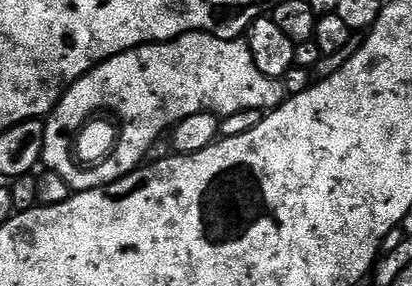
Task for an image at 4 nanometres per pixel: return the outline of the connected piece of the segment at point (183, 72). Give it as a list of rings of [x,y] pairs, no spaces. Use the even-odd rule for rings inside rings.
[[[185,32],[174,40],[142,44],[139,48],[130,48],[94,65],[67,87],[45,117],[42,164],[64,178],[74,192],[104,188],[139,167],[146,160],[146,152],[152,142],[186,116],[212,112],[221,118],[248,110],[277,108],[284,99],[281,83],[256,70],[250,47],[241,39],[221,40],[220,37],[213,32]],[[98,106],[118,110],[118,118],[124,122],[124,136],[118,152],[110,162],[106,162],[104,168],[92,170],[92,174],[64,168],[66,134],[74,132],[76,124]]]

